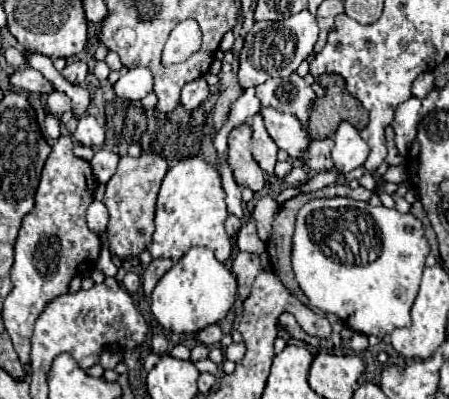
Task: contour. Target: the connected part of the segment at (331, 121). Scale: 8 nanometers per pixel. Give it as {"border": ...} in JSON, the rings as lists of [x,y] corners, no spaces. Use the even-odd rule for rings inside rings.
{"border":[[[320,75],[318,83],[324,87],[326,95],[322,99],[316,99],[316,105],[308,119],[308,133],[312,139],[332,137],[342,121],[348,121],[358,131],[368,125],[366,111],[354,97],[350,97],[350,93],[346,93],[346,83],[340,75]],[[332,87],[338,89],[338,95],[330,91]]]}

